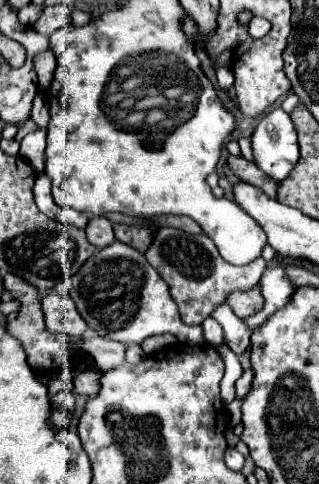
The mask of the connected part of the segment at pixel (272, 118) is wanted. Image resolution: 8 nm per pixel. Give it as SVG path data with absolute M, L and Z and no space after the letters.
M280 107L270 111L258 123L252 135L254 163L276 183L288 177L290 169L298 163L298 135L292 119Z

